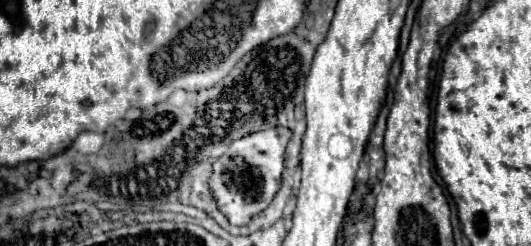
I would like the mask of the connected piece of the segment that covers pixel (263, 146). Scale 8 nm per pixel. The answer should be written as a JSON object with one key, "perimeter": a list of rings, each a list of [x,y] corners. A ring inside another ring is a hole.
{"perimeter":[[[284,128],[254,132],[246,138],[232,142],[228,146],[228,152],[224,152],[216,160],[210,188],[230,224],[246,226],[254,214],[260,214],[272,202],[274,194],[280,188],[280,178],[284,170],[284,148],[288,144],[288,138],[290,132]]]}

